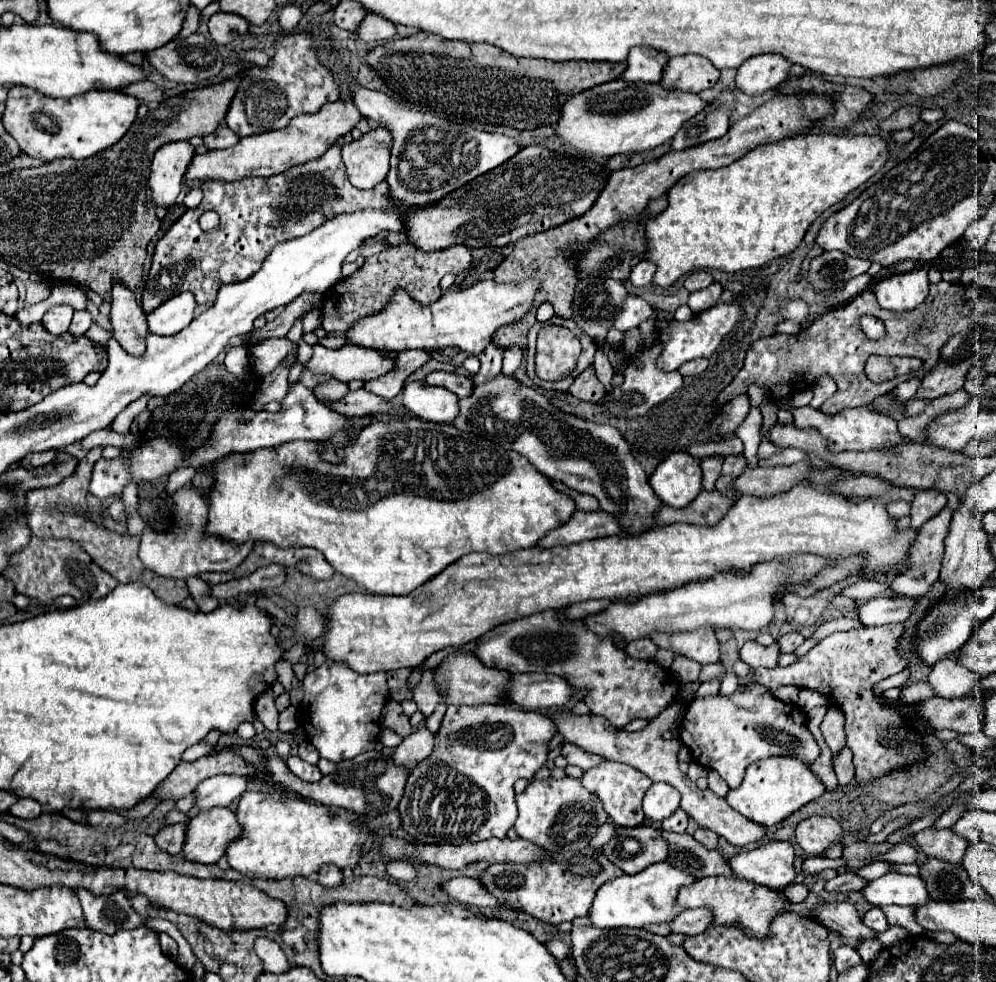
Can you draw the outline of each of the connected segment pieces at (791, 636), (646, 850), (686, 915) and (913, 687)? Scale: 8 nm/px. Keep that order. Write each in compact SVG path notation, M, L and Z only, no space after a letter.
M796 631L778 637L778 645L780 645L782 653L794 653L804 641L806 641L806 637L802 633L796 633Z
M648 825L616 827L616 835L600 849L600 853L628 875L664 861L668 855L666 841L658 835L658 829Z
M688 909L688 911L682 911L676 919L672 919L668 923L668 927L672 929L672 933L698 935L708 929L710 919L712 919L712 915L706 909Z
M926 681L904 685L902 691L900 691L900 701L908 703L908 705L924 701L924 699L930 699L930 697L934 697L934 691L932 691L932 687Z

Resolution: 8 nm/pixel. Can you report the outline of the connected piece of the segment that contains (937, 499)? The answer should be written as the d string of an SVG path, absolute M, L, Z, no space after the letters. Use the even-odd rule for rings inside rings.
M928 489L928 491L918 491L914 501L912 501L912 513L910 513L910 529L920 529L932 515L936 515L942 507L946 505L946 495Z

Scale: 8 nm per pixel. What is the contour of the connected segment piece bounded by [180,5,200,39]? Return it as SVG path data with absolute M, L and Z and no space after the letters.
M190 5L188 11L186 11L186 19L184 19L184 25L182 25L182 31L180 31L180 37L188 37L190 33L194 33L198 29L198 21L200 21L200 11Z

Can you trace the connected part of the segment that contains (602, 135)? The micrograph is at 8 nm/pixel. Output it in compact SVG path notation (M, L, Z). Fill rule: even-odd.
M616 79L572 95L560 111L554 133L564 145L580 153L598 157L640 153L670 141L682 123L706 109L706 105L698 95L670 93L660 83L626 83Z

